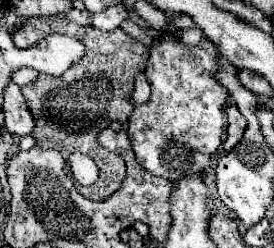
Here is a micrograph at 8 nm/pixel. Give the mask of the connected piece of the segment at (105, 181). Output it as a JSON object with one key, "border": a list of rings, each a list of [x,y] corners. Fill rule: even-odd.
{"border":[[[77,24],[77,38],[85,44],[85,54],[79,62],[75,62],[65,74],[61,76],[47,76],[39,74],[37,82],[23,88],[25,100],[35,116],[35,130],[33,136],[41,148],[57,148],[65,156],[71,152],[87,154],[99,166],[101,180],[97,180],[89,188],[76,186],[81,194],[93,200],[107,200],[115,194],[125,178],[125,160],[117,154],[109,154],[107,148],[99,146],[95,136],[97,130],[109,126],[113,120],[127,122],[133,112],[131,94],[135,90],[133,82],[135,76],[143,72],[145,62],[149,58],[149,50],[125,34],[121,28],[103,32],[95,26],[81,26]]]}

